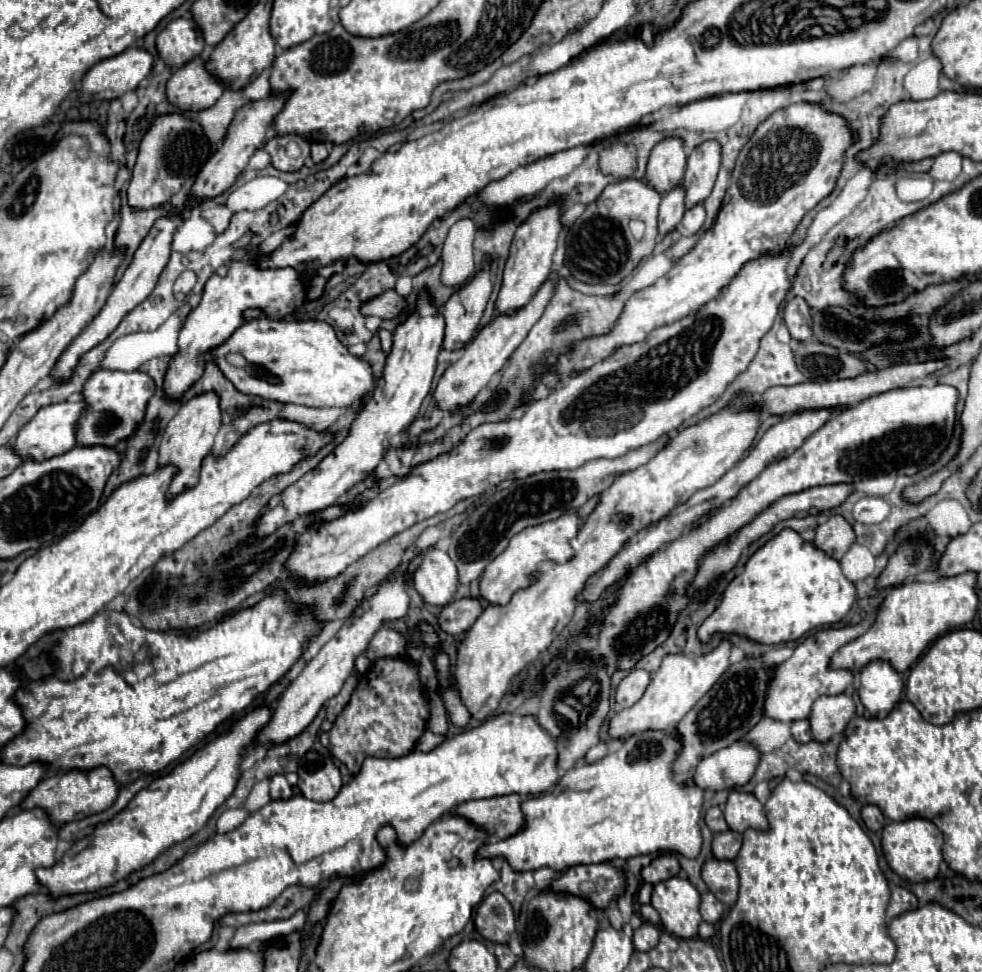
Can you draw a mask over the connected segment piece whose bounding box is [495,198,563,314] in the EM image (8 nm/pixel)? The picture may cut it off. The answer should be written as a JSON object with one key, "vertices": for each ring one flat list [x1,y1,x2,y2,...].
{"vertices":[[559,198,557,202,551,202,549,206,533,210,533,214,517,228,511,250,509,250,509,258,507,258,507,264,505,264,503,286,501,286,497,304,495,304,501,314,511,314,517,308,525,306,533,298,537,288,549,276,553,256,555,256,555,250,557,250,557,238,559,238,559,232,563,230,561,210,563,210,563,200]]}

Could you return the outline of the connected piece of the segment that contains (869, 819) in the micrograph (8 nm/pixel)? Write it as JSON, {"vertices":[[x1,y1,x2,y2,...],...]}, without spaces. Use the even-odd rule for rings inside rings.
{"vertices":[[863,806,861,808,861,818,871,832,879,832,885,826,885,816,877,806]]}

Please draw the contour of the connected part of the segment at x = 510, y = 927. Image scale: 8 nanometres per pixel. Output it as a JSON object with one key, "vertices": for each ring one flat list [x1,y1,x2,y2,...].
{"vertices":[[493,892,481,902,475,916,475,928,485,940,509,944,509,938,515,932,515,914,503,894]]}

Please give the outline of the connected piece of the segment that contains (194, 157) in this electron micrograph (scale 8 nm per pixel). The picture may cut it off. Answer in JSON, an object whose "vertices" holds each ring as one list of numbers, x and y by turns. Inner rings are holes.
{"vertices":[[179,112,157,116,139,146,137,164,133,168,133,178,127,188,129,206,147,210,159,204,167,204,169,198,181,190,183,182,201,170,209,156,211,144,203,134,199,122,193,122,191,118]]}

